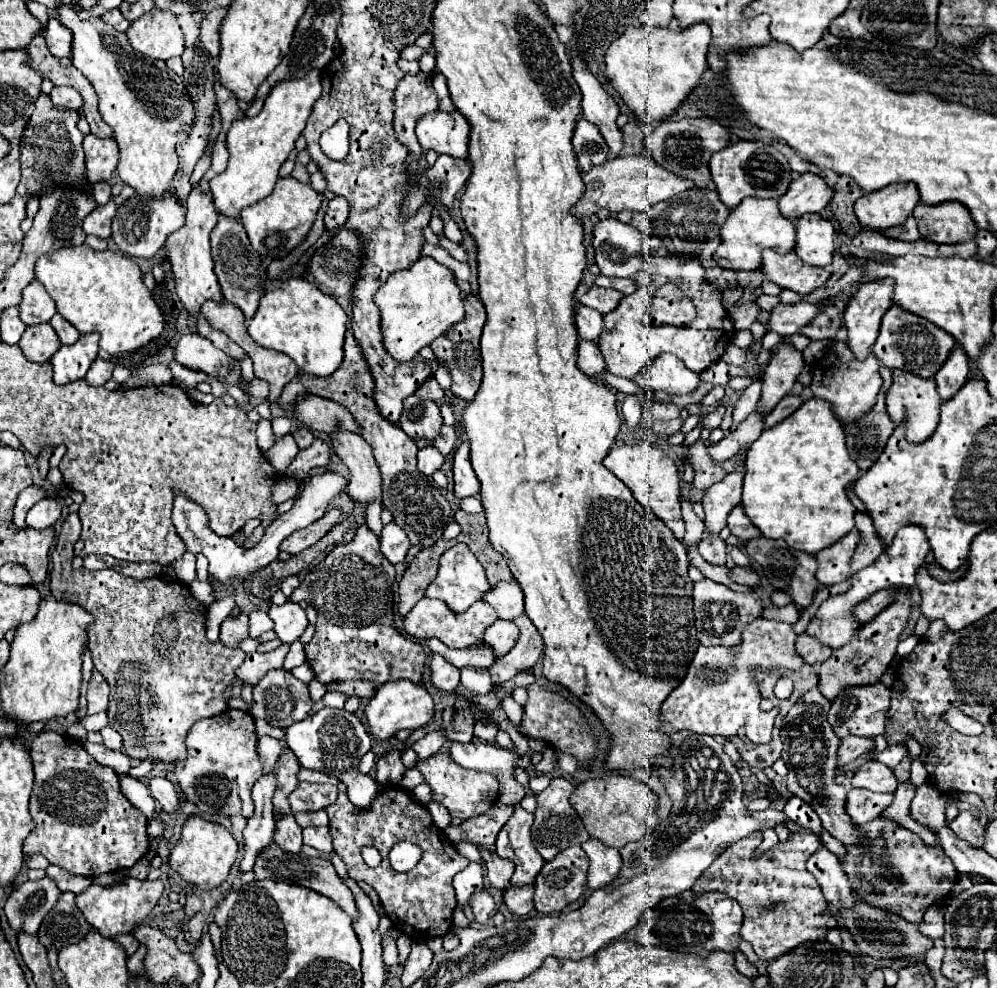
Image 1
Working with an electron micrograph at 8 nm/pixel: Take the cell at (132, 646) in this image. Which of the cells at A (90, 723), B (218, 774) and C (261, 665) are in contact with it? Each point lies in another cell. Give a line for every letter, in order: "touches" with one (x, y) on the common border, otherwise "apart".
A: touches (107, 718)
B: touches (190, 729)
C: touches (238, 665)

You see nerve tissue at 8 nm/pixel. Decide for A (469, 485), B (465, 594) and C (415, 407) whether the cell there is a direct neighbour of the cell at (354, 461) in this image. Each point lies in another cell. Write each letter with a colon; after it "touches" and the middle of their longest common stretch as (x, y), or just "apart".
A: apart
B: apart
C: apart

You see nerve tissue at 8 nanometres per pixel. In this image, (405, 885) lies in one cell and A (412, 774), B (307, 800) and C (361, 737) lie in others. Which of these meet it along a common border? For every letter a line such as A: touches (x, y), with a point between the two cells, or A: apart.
A: touches (403, 788)
B: touches (333, 802)
C: touches (356, 806)

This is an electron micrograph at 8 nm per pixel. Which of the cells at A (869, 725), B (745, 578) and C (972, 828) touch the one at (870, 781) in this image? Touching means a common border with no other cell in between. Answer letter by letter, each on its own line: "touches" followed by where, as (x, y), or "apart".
A: apart
B: apart
C: apart

